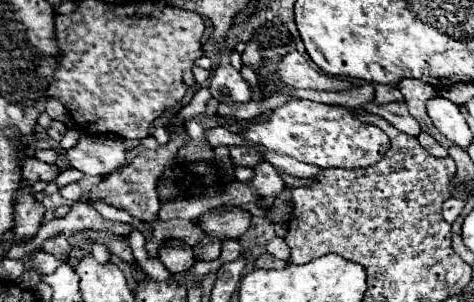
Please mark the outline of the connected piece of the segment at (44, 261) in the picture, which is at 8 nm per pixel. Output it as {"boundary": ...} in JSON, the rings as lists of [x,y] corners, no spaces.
{"boundary":[[[37,251],[31,259],[25,259],[25,267],[37,269],[39,273],[53,273],[53,269],[57,269],[59,265],[61,265],[61,261],[45,251]]]}

